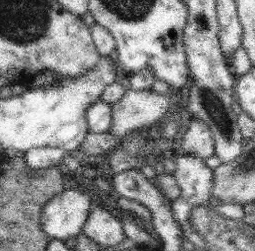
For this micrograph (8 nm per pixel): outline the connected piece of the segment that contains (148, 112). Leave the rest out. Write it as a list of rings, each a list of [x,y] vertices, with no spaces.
[[[127,90],[127,93],[111,106],[112,124],[109,133],[129,137],[141,127],[155,125],[161,117],[173,109],[177,98],[174,91],[160,95],[153,90]]]

